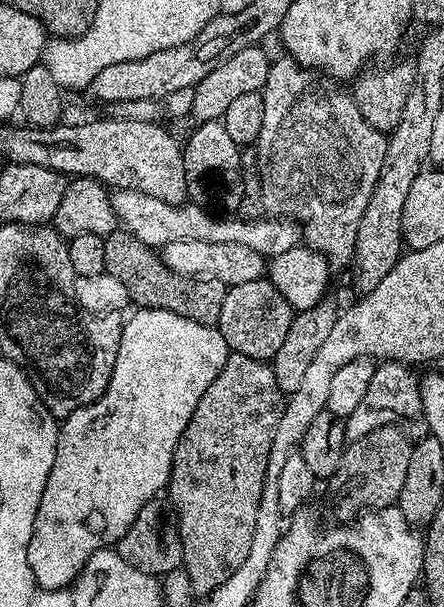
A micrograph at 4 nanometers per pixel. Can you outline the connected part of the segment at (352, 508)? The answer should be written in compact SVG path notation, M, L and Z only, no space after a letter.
M400 426L371 429L367 437L352 440L339 461L331 480L333 503L341 515L356 516L366 509L392 507L401 495L407 477L407 461L411 461L413 443Z

